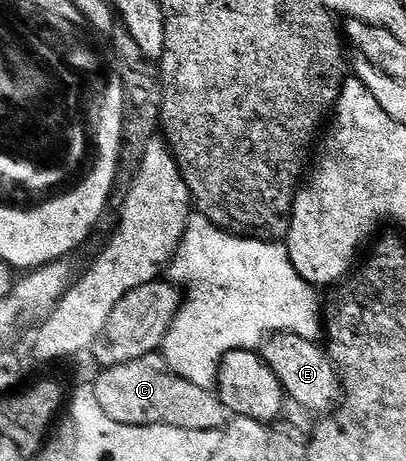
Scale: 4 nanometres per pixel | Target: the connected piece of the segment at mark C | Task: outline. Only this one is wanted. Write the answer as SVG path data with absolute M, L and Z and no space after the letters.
M148 353L145 357L139 357L128 363L101 368L100 374L94 380L98 407L114 419L114 423L126 423L127 425L165 425L166 427L182 427L186 431L210 431L219 430L226 421L226 410L220 398L215 392L198 387L186 379L182 379L177 373L168 370L163 356L156 353Z

